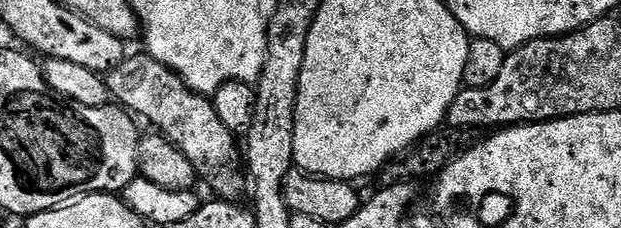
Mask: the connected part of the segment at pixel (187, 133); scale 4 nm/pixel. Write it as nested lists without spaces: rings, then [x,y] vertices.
[[[140,51],[137,57],[125,56],[107,74],[106,80],[113,98],[127,112],[137,118],[145,117],[152,124],[149,126],[155,127],[182,150],[184,157],[196,166],[197,178],[203,184],[205,181],[216,192],[213,194],[217,198],[236,203],[243,193],[245,196],[246,173],[242,168],[242,153],[237,138],[222,123],[213,102],[205,94],[195,93],[173,69],[158,63],[158,59],[144,51]]]

